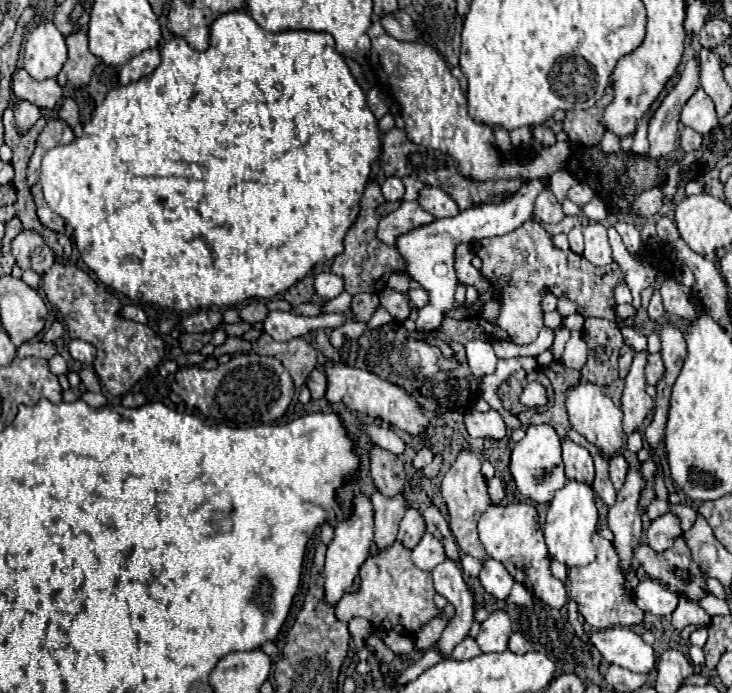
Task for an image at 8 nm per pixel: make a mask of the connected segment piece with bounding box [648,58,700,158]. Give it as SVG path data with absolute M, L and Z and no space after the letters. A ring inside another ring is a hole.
M692 58L686 62L684 72L680 74L678 84L666 94L658 110L650 116L648 122L648 140L650 140L650 158L666 156L674 150L678 120L682 106L690 100L690 96L698 90L698 60Z

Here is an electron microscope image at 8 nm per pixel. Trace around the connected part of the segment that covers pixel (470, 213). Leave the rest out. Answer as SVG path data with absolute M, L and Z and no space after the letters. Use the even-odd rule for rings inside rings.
M528 180L522 184L522 188L506 202L502 204L478 204L468 210L462 210L458 216L452 218L440 218L432 224L420 226L410 234L404 234L396 240L396 246L404 260L408 262L408 276L412 276L420 286L428 292L430 304L420 310L420 318L416 318L416 330L418 332L432 332L438 330L438 324L442 322L442 316L446 310L456 306L454 290L458 286L456 270L454 270L454 252L458 244L474 242L480 238L492 238L492 236L504 236L518 226L522 226L526 220L532 218L532 208L536 196L546 188L542 180Z

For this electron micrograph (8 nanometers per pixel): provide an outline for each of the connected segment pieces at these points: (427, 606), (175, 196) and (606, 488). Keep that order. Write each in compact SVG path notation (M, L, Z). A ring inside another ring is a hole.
M394 542L384 552L374 552L360 568L360 590L356 594L346 594L334 606L338 620L348 622L350 618L362 616L376 630L396 630L400 634L418 632L428 620L432 620L440 610L434 606L434 586L430 580L430 572L422 572L410 560L410 548Z
M228 12L228 14L222 14L214 20L212 24L212 40L210 40L210 46L208 50L204 52L196 52L192 50L184 38L178 38L174 36L166 46L160 48L160 66L150 74L150 76L144 76L140 78L138 82L132 82L128 86L122 86L122 88L114 88L106 94L104 102L92 112L92 118L84 124L84 134L80 138L76 138L74 142L70 144L64 144L64 146L56 146L52 150L46 152L46 156L42 158L42 166L40 166L40 184L42 184L42 190L44 190L44 200L46 204L56 212L60 214L66 224L72 226L74 230L74 242L76 242L76 248L82 256L82 260L86 262L86 266L100 278L100 282L104 282L106 286L110 286L112 290L128 296L130 300L134 302L152 302L152 304L158 304L162 308L170 308L170 310L180 310L180 312L194 312L198 308L204 308L204 306L236 306L248 298L274 298L282 292L286 292L292 284L296 284L298 280L302 280L320 260L328 260L328 258L334 258L342 252L344 248L344 236L348 232L348 228L354 224L354 220L358 218L358 212L360 212L360 198L362 198L362 192L364 192L364 186L368 182L368 176L370 176L370 168L372 168L372 162L378 158L380 154L380 138L378 138L378 120L374 118L374 114L370 112L368 104L366 104L366 96L362 92L362 88L356 84L356 80L352 78L346 62L342 60L342 56L336 52L334 48L334 38L326 32L306 32L306 30L284 30L284 32L266 32L262 30L246 12Z
M594 458L594 468L596 468L596 476L594 476L592 488L604 500L604 504L612 506L616 500L616 490L608 478L608 460L606 458Z

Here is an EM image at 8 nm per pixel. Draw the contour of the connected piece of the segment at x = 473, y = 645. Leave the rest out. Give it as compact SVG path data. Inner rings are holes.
M466 636L456 648L454 648L454 652L452 652L452 658L454 660L470 660L470 658L474 658L474 656L478 656L482 650L478 648L478 642L474 640L474 638L470 638L470 636Z

